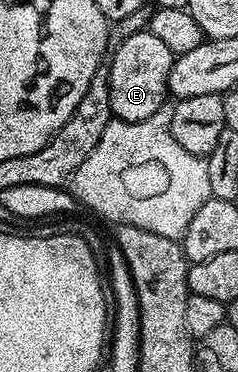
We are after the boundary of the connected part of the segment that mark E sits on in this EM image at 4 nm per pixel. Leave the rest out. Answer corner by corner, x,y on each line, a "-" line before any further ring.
148,31
123,39
116,48
112,50
107,61
111,111
114,118
127,123
139,123
143,119
151,119
155,111
166,105
167,98
170,96
169,76
175,55
171,47
166,47
154,33

